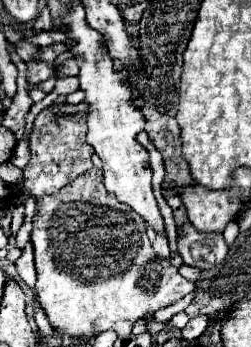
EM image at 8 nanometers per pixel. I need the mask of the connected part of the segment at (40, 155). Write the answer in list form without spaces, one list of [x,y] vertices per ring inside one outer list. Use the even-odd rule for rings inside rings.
[[[86,103],[78,105],[52,105],[41,111],[34,121],[34,131],[29,139],[32,159],[24,167],[24,187],[32,197],[52,195],[74,177],[92,167],[92,149],[86,143]],[[52,147],[52,149],[48,149]]]

